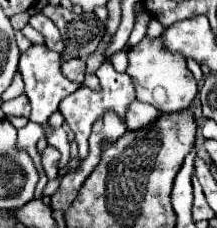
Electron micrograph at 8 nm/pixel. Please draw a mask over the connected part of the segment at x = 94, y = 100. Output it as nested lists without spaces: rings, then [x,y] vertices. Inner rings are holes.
[[[103,63],[97,69],[97,77],[99,77],[99,85],[101,85],[99,91],[83,85],[79,91],[65,97],[59,105],[59,111],[65,117],[65,123],[71,127],[71,131],[75,133],[75,141],[79,143],[79,157],[87,155],[87,139],[89,139],[91,127],[99,119],[99,115],[103,115],[105,111],[117,111],[117,115],[125,117],[125,107],[135,99],[135,87],[133,87],[131,79],[127,77],[127,73],[117,73],[111,63]]]

